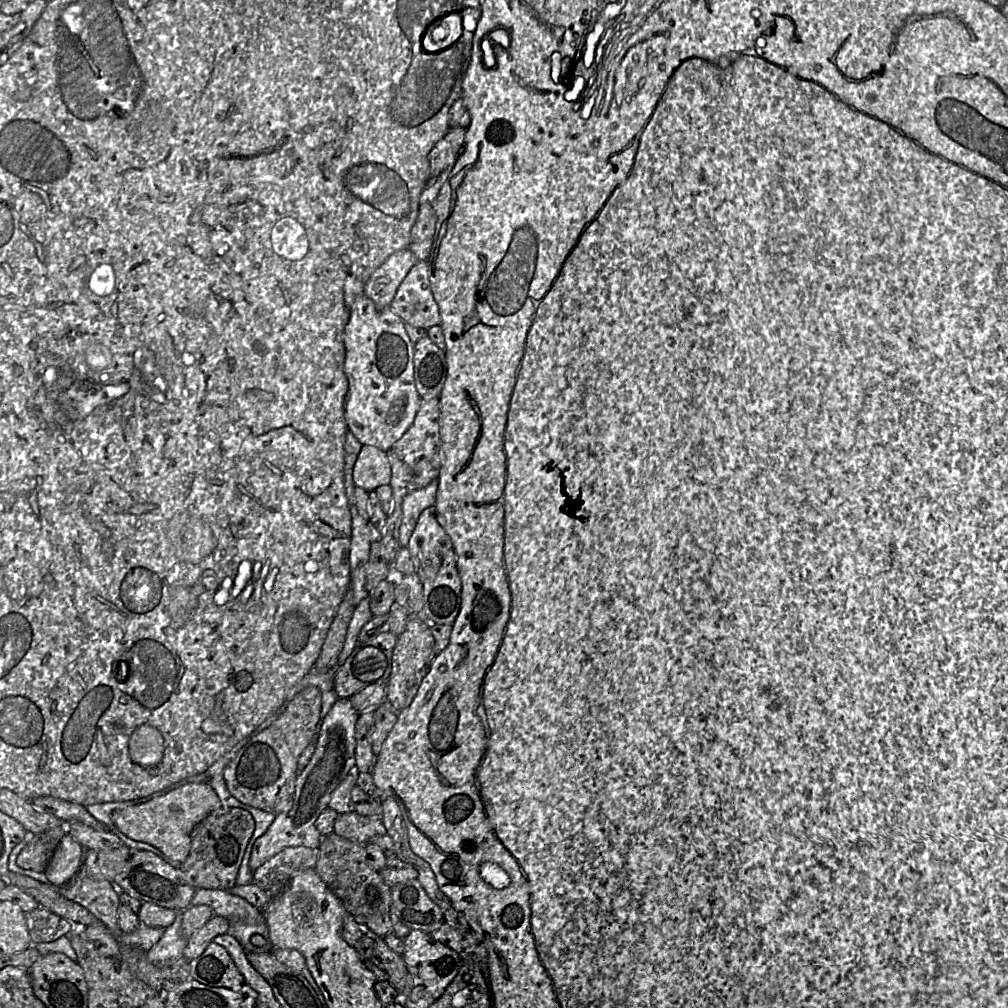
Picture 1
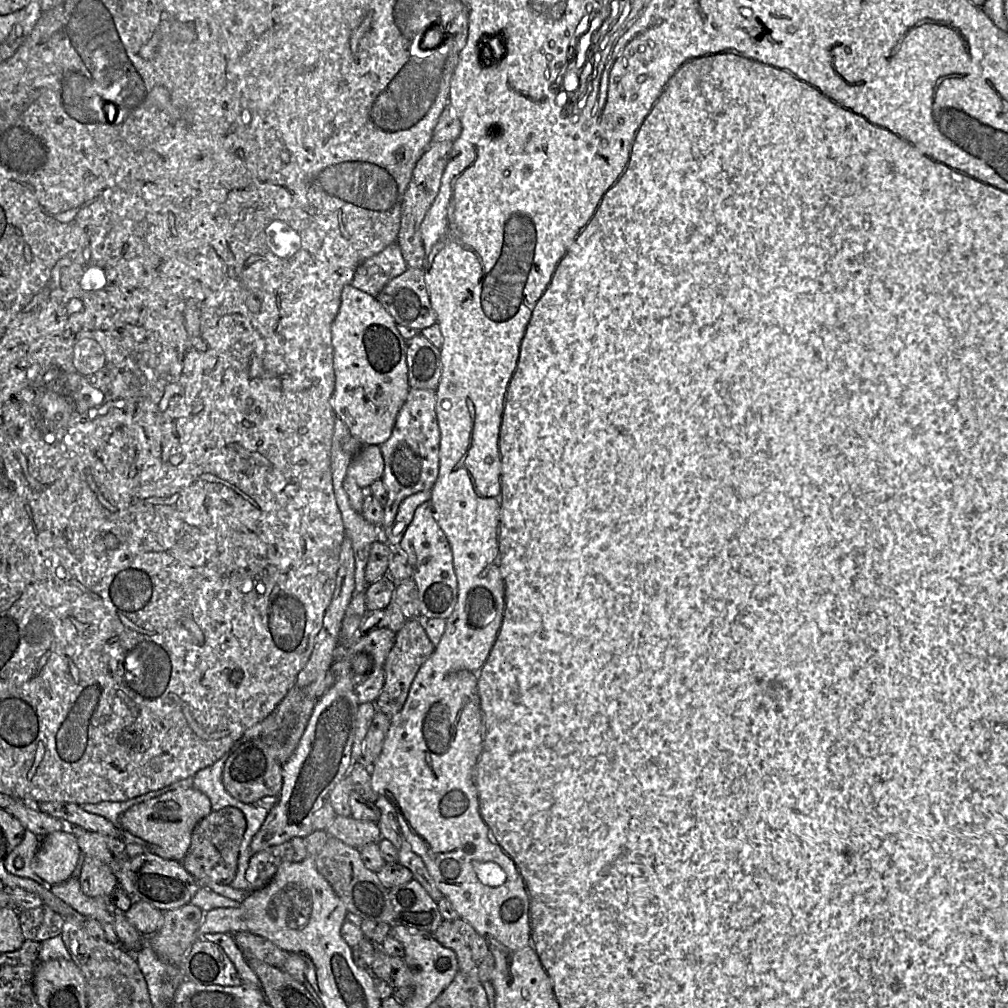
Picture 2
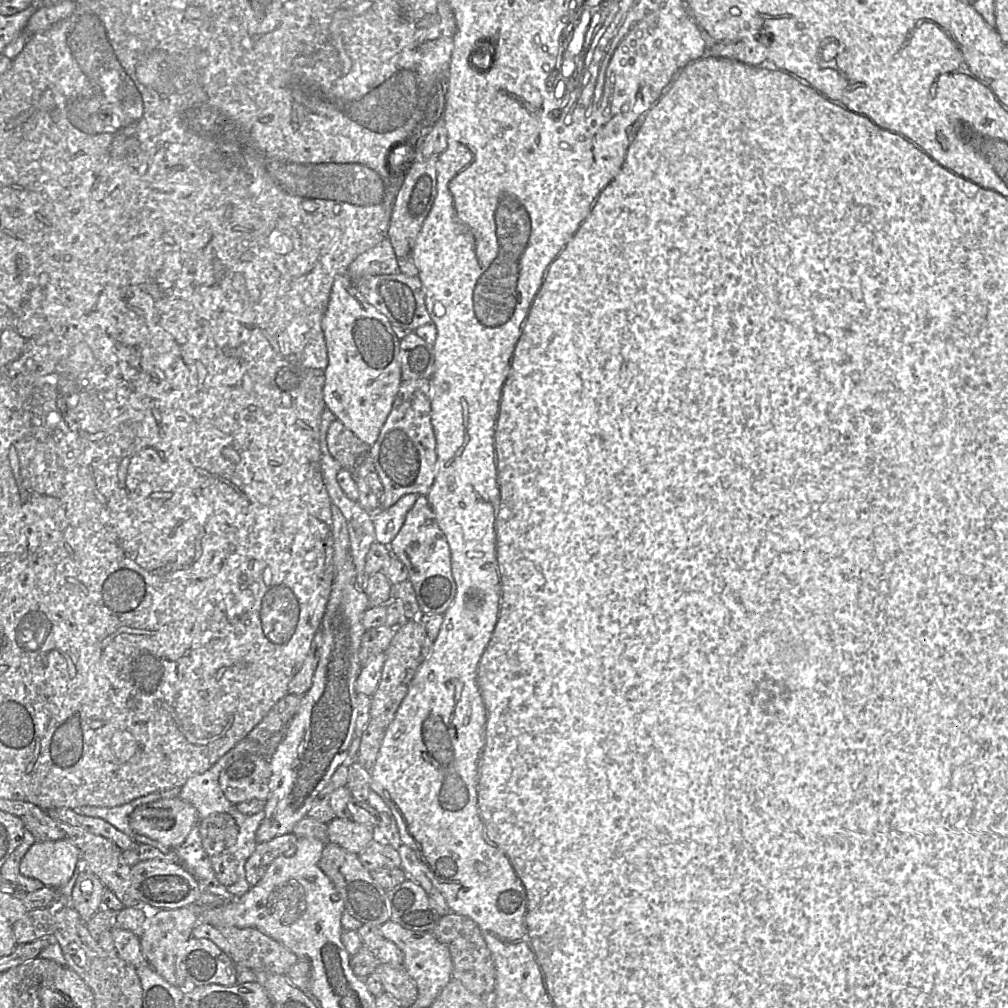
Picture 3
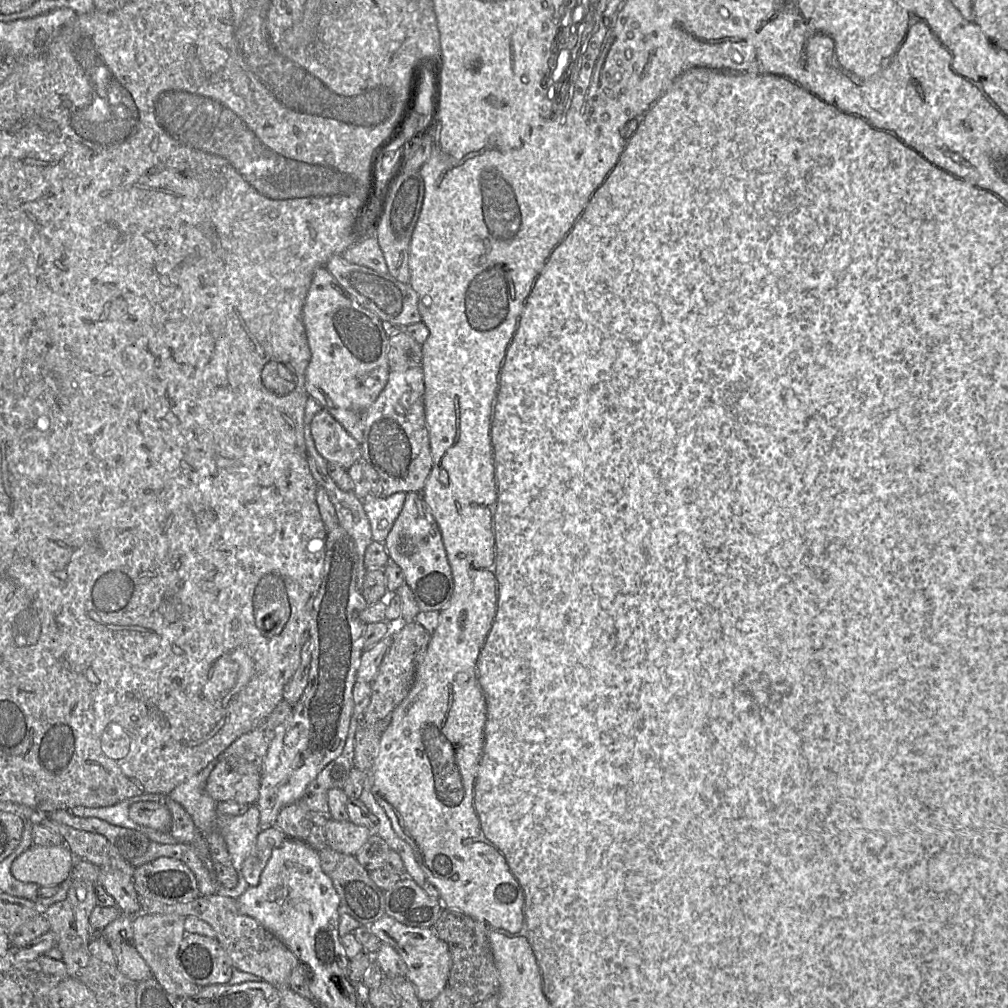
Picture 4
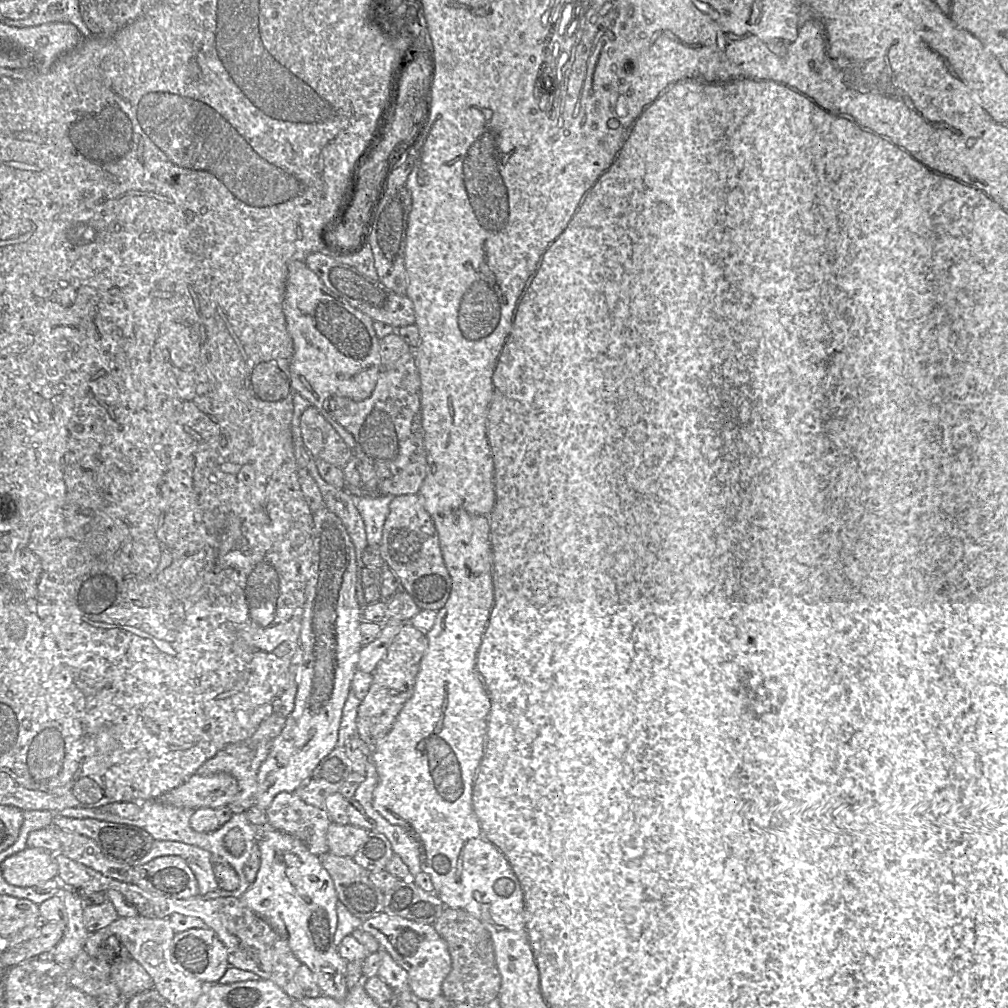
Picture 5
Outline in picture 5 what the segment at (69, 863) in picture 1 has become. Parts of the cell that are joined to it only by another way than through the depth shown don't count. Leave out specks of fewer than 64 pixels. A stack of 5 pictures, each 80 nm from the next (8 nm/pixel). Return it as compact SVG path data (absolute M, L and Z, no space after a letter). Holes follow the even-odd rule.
M27 847L2 863L6 882L18 887L37 887L58 877L55 854L44 849Z

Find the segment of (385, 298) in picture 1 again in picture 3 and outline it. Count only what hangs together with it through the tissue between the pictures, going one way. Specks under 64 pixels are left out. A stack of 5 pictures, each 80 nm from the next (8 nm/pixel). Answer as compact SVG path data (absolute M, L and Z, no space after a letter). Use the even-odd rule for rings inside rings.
M386 238L371 249L361 253L347 270L349 278L368 275L400 273L397 259L390 241Z

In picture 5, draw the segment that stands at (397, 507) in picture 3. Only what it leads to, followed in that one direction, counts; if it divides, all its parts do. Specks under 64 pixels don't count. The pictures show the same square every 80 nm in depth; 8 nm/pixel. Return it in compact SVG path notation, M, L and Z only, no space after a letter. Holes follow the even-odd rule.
M377 492L355 495L355 504L364 520L368 545L380 544L394 496Z

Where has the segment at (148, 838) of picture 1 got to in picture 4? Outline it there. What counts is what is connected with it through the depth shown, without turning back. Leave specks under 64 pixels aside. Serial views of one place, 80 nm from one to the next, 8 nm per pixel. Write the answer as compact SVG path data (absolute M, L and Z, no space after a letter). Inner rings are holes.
M140 801L129 808L129 817L135 823L161 832L169 832L172 815L163 801Z

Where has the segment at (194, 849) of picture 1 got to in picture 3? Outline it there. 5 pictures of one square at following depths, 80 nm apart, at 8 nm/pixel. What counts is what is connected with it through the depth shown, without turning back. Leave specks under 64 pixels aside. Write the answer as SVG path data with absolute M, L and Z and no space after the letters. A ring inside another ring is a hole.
M214 813L198 822L202 846L216 879L225 887L237 881L236 841L238 826L228 813Z

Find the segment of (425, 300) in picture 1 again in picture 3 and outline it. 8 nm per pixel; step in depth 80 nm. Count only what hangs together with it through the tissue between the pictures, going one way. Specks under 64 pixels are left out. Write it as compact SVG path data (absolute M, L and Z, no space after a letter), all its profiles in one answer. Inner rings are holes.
M395 273L349 279L366 301L388 319L391 326L399 326L414 331L422 325L431 323L431 318L425 306L425 293L418 276Z

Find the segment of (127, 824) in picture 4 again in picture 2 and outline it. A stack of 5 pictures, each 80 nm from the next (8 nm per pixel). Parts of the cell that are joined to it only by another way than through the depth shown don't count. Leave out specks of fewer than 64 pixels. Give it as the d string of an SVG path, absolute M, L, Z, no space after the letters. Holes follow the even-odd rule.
M188 777L187 779L175 782L167 787L160 790L151 791L147 794L140 795L131 800L123 802L109 802L104 801L97 804L84 804L80 805L86 812L102 816L109 820L118 830L124 830L120 824L121 815L134 805L148 801L150 799L159 797L165 793L171 792L177 789L191 788L193 784L193 778Z

